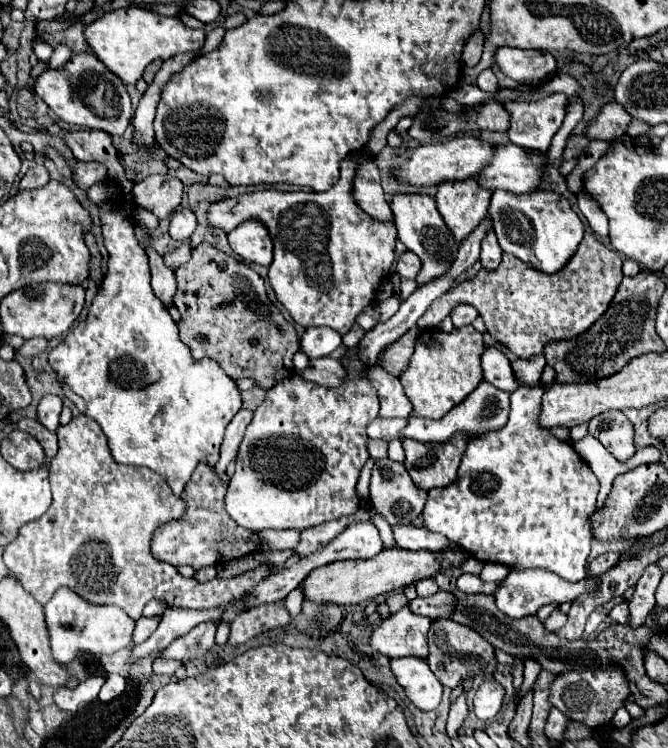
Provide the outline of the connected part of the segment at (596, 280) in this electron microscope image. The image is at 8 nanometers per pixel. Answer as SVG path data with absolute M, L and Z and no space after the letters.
M588 236L586 244L580 244L578 252L572 256L566 268L552 276L540 270L534 270L532 266L526 266L524 262L520 262L518 258L510 254L504 254L498 270L494 272L480 270L474 278L460 280L458 286L454 286L454 290L448 290L442 298L438 298L438 302L432 302L426 314L422 314L422 318L418 320L418 326L436 328L458 304L470 304L478 310L490 336L496 342L506 346L518 358L530 358L530 356L542 354L544 346L550 340L570 340L570 338L576 338L578 334L584 334L608 310L620 282L622 282L622 256L616 250L600 244L594 236Z

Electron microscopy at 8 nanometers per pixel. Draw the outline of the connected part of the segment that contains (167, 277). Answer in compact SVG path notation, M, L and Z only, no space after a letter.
M146 246L146 252L150 258L150 268L152 268L152 290L166 306L170 306L174 302L174 290L176 290L174 270L168 268L164 264L162 256L156 250L152 250L150 246Z

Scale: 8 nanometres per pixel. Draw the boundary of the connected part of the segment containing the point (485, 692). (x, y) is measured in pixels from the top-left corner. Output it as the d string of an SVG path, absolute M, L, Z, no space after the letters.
M496 680L482 682L474 696L474 714L480 720L492 720L500 712L502 700L504 700L504 688Z

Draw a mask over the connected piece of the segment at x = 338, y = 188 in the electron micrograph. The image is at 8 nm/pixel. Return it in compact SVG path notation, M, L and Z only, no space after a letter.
M352 160L342 162L342 176L340 180L326 192L278 192L278 190L260 190L248 192L234 198L224 198L214 202L208 208L208 226L220 228L224 232L234 230L246 218L256 218L264 222L270 230L274 240L274 260L270 264L268 280L272 290L276 292L278 302L288 310L292 320L310 328L310 326L328 326L340 334L346 334L352 326L356 316L374 302L376 288L384 274L390 272L394 262L394 246L396 246L396 226L394 222L378 222L370 218L352 198L352 178L356 172L356 164Z

